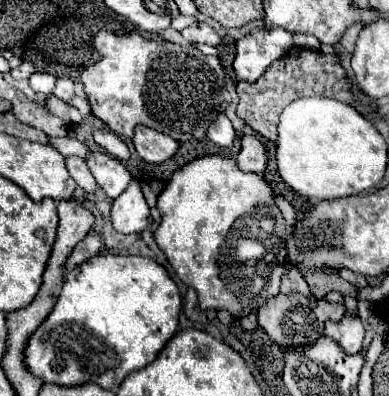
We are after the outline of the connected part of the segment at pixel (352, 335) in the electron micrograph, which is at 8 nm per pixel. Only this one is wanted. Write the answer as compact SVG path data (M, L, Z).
M344 312L344 318L340 322L326 322L324 332L338 340L338 344L344 348L346 354L358 354L364 340L364 326L358 318L358 312Z

